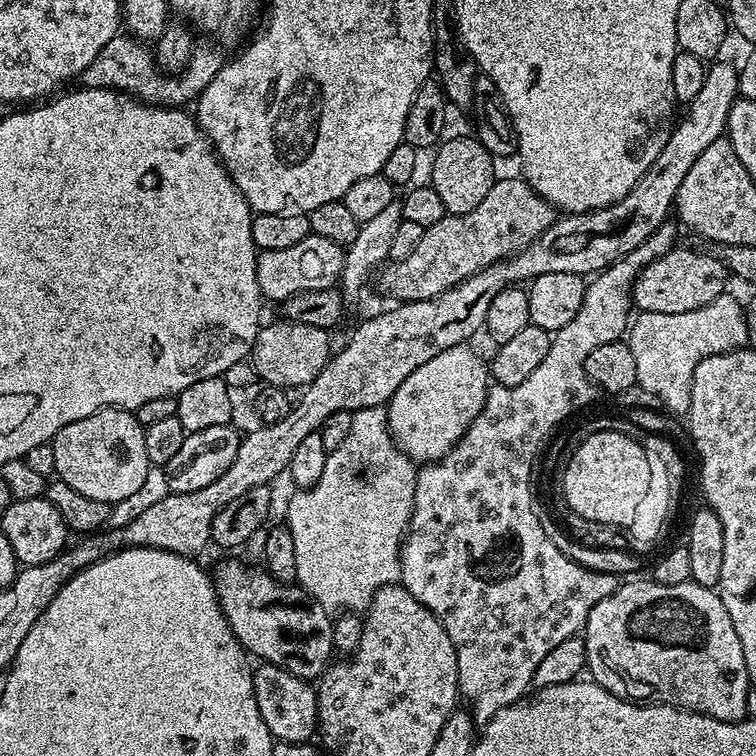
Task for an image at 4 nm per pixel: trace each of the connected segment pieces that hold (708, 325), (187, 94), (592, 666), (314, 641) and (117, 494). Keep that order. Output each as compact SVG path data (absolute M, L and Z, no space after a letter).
M726 292L712 303L686 314L640 312L631 323L628 343L637 363L637 385L656 396L659 405L685 415L692 397L693 378L697 366L706 357L733 352L749 341L747 313L741 304Z
M118 34L106 42L104 49L94 58L92 65L80 73L78 80L86 88L110 88L121 94L134 94L135 99L153 106L184 106L184 103L195 101L210 86L218 70L226 63L216 48L193 47L189 66L180 76L167 76L159 72L155 64L154 52L147 43L131 35Z
M651 578L632 580L629 584L621 583L610 594L590 610L588 621L582 633L582 639L588 654L587 671L591 679L602 685L610 694L623 700L631 700L633 704L668 704L672 708L686 708L689 712L697 712L710 718L718 718L722 722L738 722L748 716L748 671L746 670L746 654L742 654L742 642L734 630L734 622L730 622L730 614L726 614L726 606L720 601L719 591L698 586L691 580L678 586L662 586Z
M227 560L215 566L211 581L216 587L216 600L224 611L226 622L245 652L255 659L257 656L257 661L284 668L292 676L300 676L309 682L323 676L333 659L331 658L332 620L328 617L331 616L329 609L313 602L303 588L276 580L263 567L260 567L261 569L251 568L250 565L243 564L240 560Z
M103 408L70 426L62 426L50 441L55 475L70 490L86 494L86 498L98 498L98 502L114 505L137 492L149 470L146 458L145 425L136 421L131 411L122 408Z

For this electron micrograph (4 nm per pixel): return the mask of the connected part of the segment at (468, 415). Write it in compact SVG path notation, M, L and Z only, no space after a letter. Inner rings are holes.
M462 343L450 350L442 350L442 354L430 358L430 362L426 362L423 366L418 366L418 370L414 370L414 374L410 374L406 382L398 386L398 390L388 401L386 405L388 431L392 433L392 439L409 460L413 462L440 460L464 437L464 432L482 410L490 387L490 368L485 357L483 360L474 349L468 347L472 346Z

